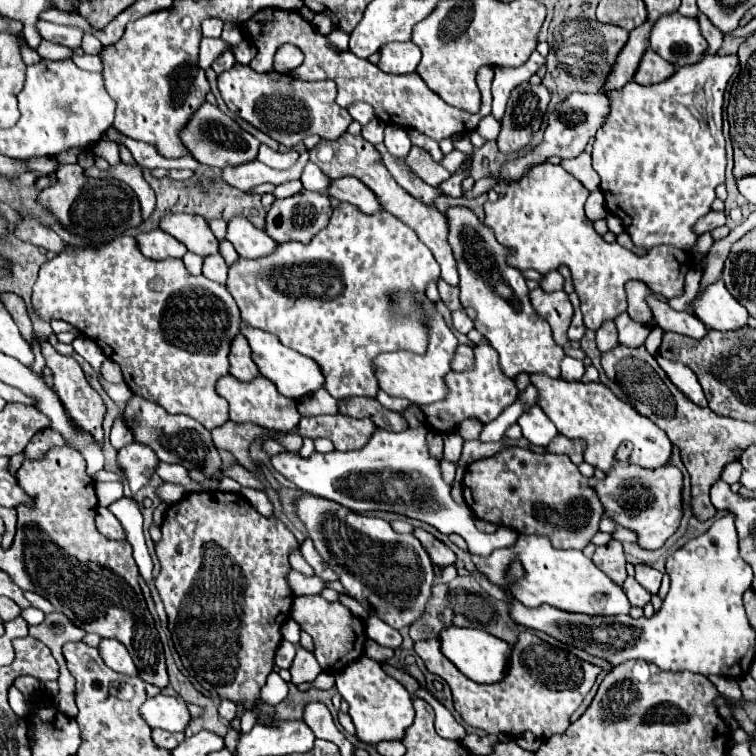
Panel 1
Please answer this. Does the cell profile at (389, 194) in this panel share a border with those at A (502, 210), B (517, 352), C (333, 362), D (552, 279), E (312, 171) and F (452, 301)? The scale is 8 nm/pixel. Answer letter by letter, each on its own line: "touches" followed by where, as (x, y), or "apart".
A: apart
B: touches (451, 251)
C: touches (417, 237)
D: apart
E: touches (321, 170)
F: touches (447, 282)

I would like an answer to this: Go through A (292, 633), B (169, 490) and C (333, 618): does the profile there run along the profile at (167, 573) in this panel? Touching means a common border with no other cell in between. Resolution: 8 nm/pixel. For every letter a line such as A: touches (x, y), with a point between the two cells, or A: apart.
A: touches (281, 626)
B: touches (177, 501)
C: touches (291, 606)

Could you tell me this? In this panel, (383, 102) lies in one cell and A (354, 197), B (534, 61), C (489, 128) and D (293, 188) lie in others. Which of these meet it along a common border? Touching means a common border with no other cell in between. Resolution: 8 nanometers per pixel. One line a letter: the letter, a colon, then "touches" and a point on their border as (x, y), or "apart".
A: apart
B: touches (490, 91)
C: touches (480, 121)
D: apart

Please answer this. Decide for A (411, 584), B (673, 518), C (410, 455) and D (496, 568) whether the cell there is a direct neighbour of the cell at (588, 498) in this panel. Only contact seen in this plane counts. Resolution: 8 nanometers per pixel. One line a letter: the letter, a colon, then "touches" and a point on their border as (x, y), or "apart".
A: apart
B: touches (598, 496)
C: touches (510, 528)
D: touches (550, 541)

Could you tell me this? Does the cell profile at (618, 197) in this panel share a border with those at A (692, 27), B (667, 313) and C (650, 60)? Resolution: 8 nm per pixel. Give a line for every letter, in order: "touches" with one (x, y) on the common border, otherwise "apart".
A: touches (692, 64)
B: apart
C: touches (654, 83)

